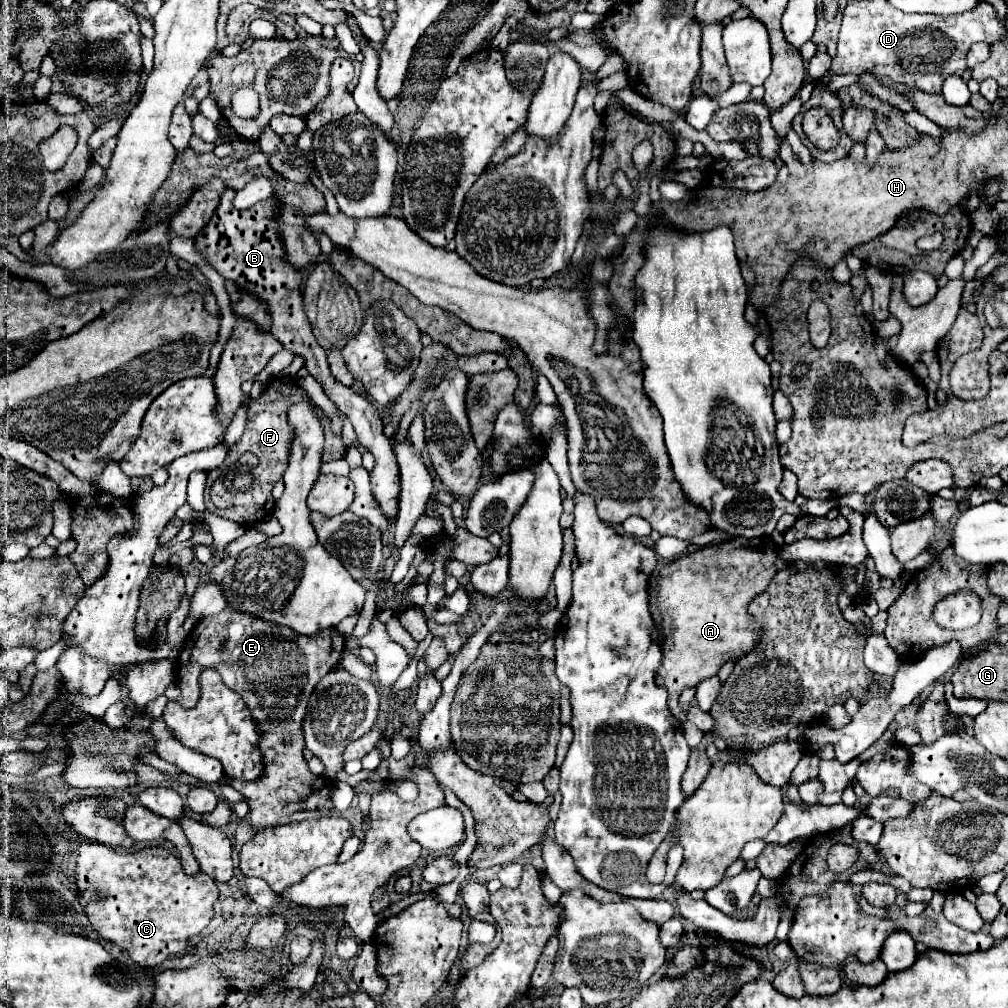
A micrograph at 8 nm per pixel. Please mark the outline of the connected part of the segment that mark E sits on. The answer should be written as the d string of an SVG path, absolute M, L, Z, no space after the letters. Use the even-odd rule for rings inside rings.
M224 607L224 611L220 611L214 621L202 623L200 619L184 641L178 657L178 703L184 709L194 709L200 699L200 673L204 669L216 669L222 675L224 685L242 695L246 707L252 713L252 719L260 729L264 775L254 781L224 777L228 785L244 795L250 807L250 825L254 829L278 825L284 817L304 809L306 799L316 793L318 777L310 773L302 755L302 721L312 689L328 671L338 665L342 651L344 637L336 629L324 629L316 635L304 637L288 627L268 623L232 607Z

